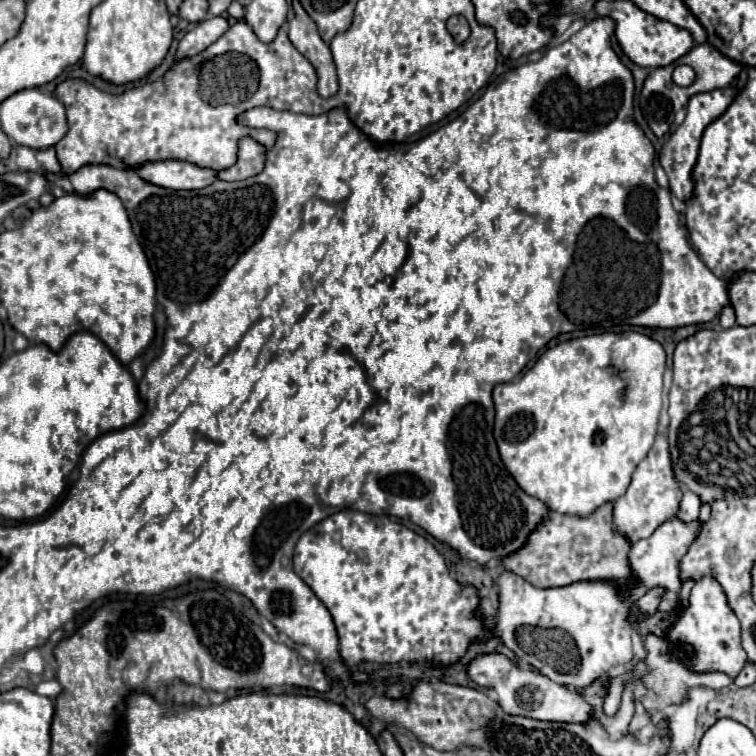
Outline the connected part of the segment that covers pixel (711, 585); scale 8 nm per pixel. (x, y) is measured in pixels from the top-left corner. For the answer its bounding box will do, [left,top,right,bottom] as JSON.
[666,580,748,678]

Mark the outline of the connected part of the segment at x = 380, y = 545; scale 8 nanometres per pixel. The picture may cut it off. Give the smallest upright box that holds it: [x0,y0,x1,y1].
[294,510,480,666]

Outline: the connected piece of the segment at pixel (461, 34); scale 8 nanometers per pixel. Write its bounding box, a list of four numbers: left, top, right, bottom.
[448,16,470,44]

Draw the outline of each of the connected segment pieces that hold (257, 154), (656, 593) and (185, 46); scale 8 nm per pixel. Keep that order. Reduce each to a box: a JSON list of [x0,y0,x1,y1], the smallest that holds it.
[[220,136,266,180],[638,588,664,614],[176,16,230,60]]

